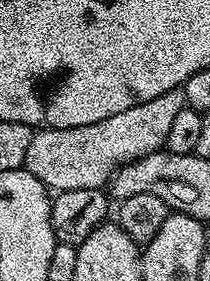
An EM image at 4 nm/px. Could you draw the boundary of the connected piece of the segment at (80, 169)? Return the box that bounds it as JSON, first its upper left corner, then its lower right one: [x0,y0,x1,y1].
[24,89,187,192]

